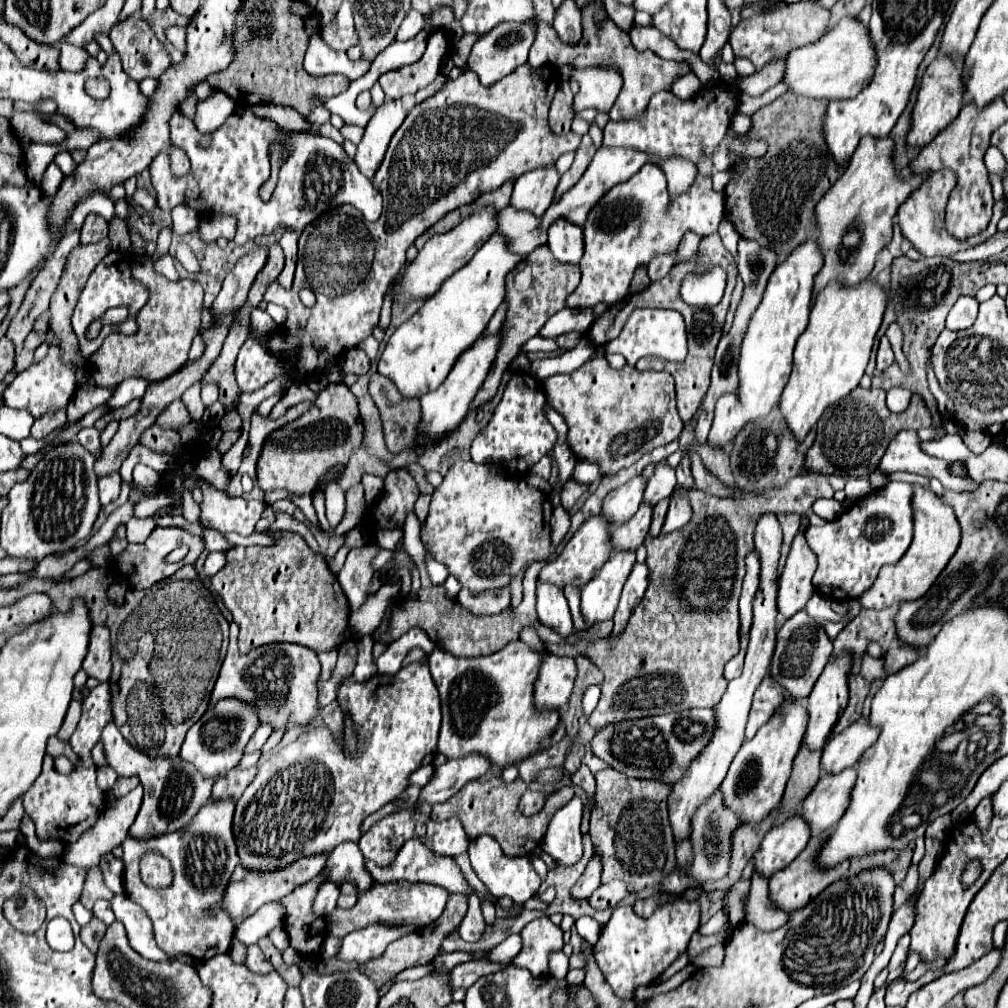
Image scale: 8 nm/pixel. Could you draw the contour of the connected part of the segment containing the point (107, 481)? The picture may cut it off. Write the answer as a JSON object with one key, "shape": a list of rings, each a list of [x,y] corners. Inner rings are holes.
{"shape":[[[111,473],[99,479],[97,483],[99,487],[99,497],[101,497],[101,505],[107,505],[111,501],[115,501],[119,497],[119,489],[121,489],[121,477],[119,473]]]}

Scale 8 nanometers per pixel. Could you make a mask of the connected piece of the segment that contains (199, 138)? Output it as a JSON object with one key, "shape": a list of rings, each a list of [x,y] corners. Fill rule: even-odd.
{"shape":[[[243,105],[241,113],[233,113],[209,135],[199,133],[193,121],[177,109],[169,125],[171,141],[185,149],[191,159],[191,171],[181,179],[171,177],[169,157],[165,153],[155,155],[149,173],[159,209],[171,211],[175,205],[185,205],[193,207],[199,215],[233,215],[237,219],[237,233],[233,239],[237,245],[247,245],[257,237],[277,231],[277,227],[301,233],[323,211],[343,203],[357,207],[369,221],[377,221],[381,215],[381,193],[357,169],[355,161],[345,155],[339,143],[319,133],[283,133],[275,121],[257,117],[251,105]],[[281,135],[285,135],[287,159],[279,167],[279,181],[271,199],[263,201],[259,197],[259,187],[271,175],[271,145],[275,137]]]}

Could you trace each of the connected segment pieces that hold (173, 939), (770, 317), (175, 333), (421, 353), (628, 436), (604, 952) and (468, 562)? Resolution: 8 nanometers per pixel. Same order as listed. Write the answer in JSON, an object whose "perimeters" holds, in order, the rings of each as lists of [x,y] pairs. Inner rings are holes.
{"perimeters":[[[[209,801],[191,819],[189,827],[173,833],[165,833],[157,839],[123,841],[123,887],[125,895],[141,905],[153,923],[153,937],[160,949],[169,957],[179,953],[191,955],[195,959],[211,959],[217,953],[227,953],[233,937],[233,923],[229,915],[221,909],[221,893],[229,881],[229,875],[239,865],[237,849],[231,833],[233,801]],[[147,853],[159,853],[167,861],[173,861],[173,885],[165,889],[145,887],[139,875],[139,861]],[[197,853],[197,869],[191,867],[191,857]]],[[[807,239],[783,263],[779,263],[769,277],[763,299],[751,315],[751,321],[741,341],[737,365],[739,387],[733,393],[725,394],[725,399],[729,399],[729,409],[737,411],[737,415],[741,415],[741,423],[745,425],[769,415],[771,409],[779,403],[779,397],[791,373],[795,341],[807,327],[813,277],[819,269],[821,253],[817,251],[817,243],[813,239]]],[[[143,257],[131,265],[133,279],[143,283],[149,291],[147,305],[137,313],[137,333],[123,335],[111,333],[103,345],[89,357],[91,377],[97,387],[117,387],[129,377],[145,377],[149,381],[165,379],[177,367],[187,361],[191,343],[201,331],[201,307],[203,307],[203,287],[199,281],[179,279],[169,281],[153,271],[151,259]]],[[[501,235],[489,237],[469,263],[447,277],[441,289],[429,297],[413,317],[395,329],[379,359],[379,373],[395,383],[403,399],[421,397],[445,381],[457,357],[479,339],[495,309],[503,303],[505,275],[521,259],[525,257],[505,249],[505,239]]],[[[597,345],[595,351],[597,357],[583,363],[573,373],[559,373],[547,377],[543,381],[543,389],[551,407],[557,413],[561,413],[569,425],[571,451],[581,459],[599,461],[603,475],[613,475],[621,467],[633,465],[637,459],[641,459],[645,453],[653,451],[655,447],[675,441],[683,431],[683,421],[679,419],[675,409],[675,389],[673,389],[673,377],[669,373],[637,371],[631,365],[625,365],[623,369],[613,369],[603,355],[604,346]]],[[[675,899],[655,909],[649,919],[639,917],[633,907],[621,905],[613,911],[595,943],[595,959],[607,983],[619,999],[633,999],[637,987],[651,985],[681,953],[687,951],[693,931],[699,927],[699,903]],[[647,963],[647,965],[645,965]]],[[[459,459],[433,493],[423,541],[471,593],[503,589],[531,563],[549,559],[553,549],[551,515],[553,505],[543,491],[515,477],[507,481],[493,481],[493,475],[485,478],[485,465]]]]}

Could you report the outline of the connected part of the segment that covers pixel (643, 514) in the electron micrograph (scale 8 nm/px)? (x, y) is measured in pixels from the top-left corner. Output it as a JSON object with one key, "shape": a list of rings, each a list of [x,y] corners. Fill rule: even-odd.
{"shape":[[[643,503],[625,525],[615,527],[611,531],[613,551],[635,551],[645,541],[649,523],[651,523],[651,505]]]}

